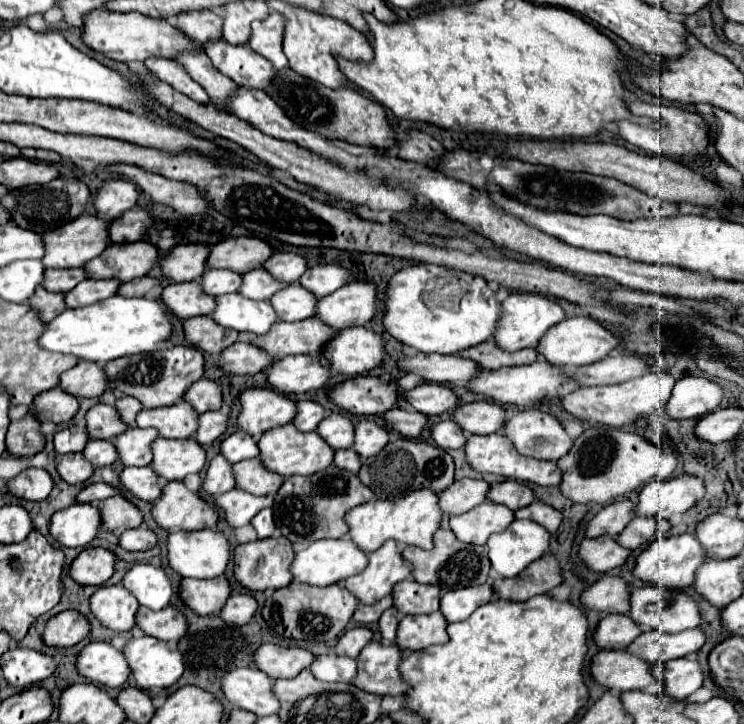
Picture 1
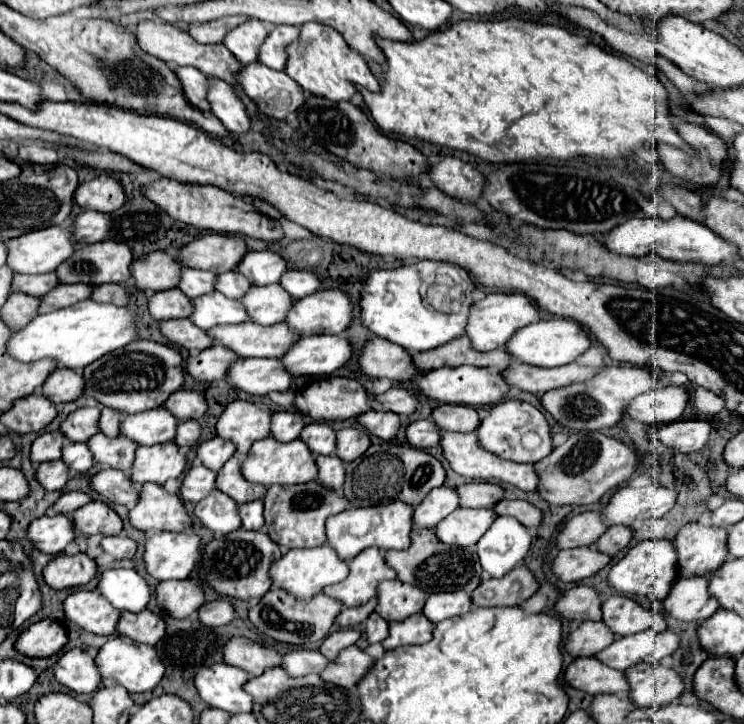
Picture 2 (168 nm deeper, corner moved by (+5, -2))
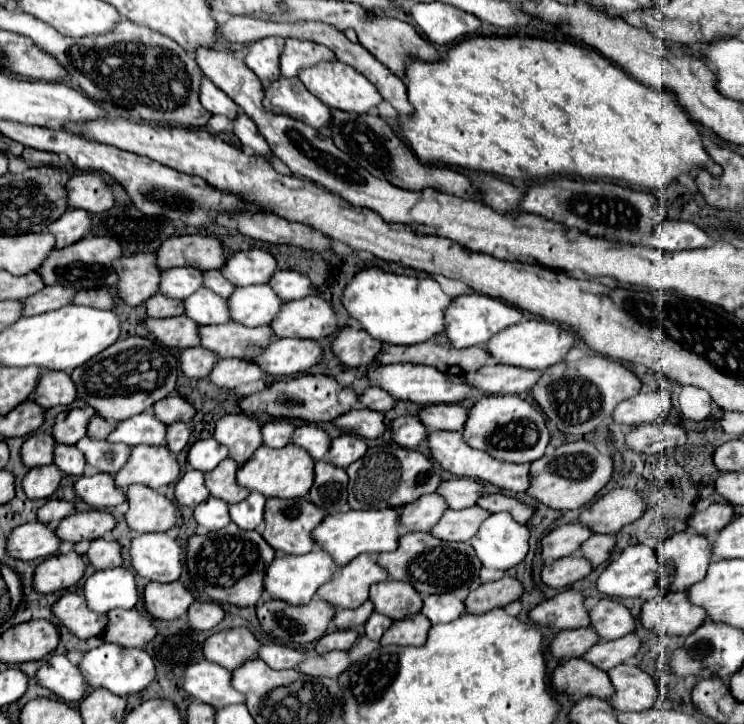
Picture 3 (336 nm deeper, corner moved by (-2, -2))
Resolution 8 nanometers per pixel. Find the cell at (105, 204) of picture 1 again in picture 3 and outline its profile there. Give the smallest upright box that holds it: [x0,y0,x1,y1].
[66,173,114,213]

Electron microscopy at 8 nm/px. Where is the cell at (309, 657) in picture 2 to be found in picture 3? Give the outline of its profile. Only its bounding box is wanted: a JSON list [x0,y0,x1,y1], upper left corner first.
[258,645,308,669]

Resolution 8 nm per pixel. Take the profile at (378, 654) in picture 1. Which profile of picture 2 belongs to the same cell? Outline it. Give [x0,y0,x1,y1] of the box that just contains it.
[321,647,373,689]

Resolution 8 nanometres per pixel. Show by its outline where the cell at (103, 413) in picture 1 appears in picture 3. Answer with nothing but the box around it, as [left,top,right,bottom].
[52,407,96,445]

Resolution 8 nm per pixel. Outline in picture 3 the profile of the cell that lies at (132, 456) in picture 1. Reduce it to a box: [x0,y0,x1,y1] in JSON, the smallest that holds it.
[76,437,132,475]

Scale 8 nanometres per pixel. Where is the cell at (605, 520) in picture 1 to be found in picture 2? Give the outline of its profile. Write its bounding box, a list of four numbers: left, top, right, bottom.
[555,511,607,549]

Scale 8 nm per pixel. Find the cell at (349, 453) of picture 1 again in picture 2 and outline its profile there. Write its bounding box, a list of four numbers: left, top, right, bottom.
[315,455,345,491]

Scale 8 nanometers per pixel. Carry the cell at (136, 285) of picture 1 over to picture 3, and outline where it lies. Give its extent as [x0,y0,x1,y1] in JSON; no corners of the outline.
[74,289,114,309]

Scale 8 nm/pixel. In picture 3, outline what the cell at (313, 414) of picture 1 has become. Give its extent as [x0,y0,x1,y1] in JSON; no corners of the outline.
[262,419,296,447]

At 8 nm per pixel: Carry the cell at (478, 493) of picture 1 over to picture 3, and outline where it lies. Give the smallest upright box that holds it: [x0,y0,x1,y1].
[400,493,448,531]

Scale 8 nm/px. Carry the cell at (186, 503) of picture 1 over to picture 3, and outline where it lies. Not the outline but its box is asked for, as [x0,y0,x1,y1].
[126,485,184,533]

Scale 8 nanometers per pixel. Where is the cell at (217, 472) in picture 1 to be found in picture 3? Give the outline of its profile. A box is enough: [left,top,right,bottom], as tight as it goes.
[174,469,210,507]

